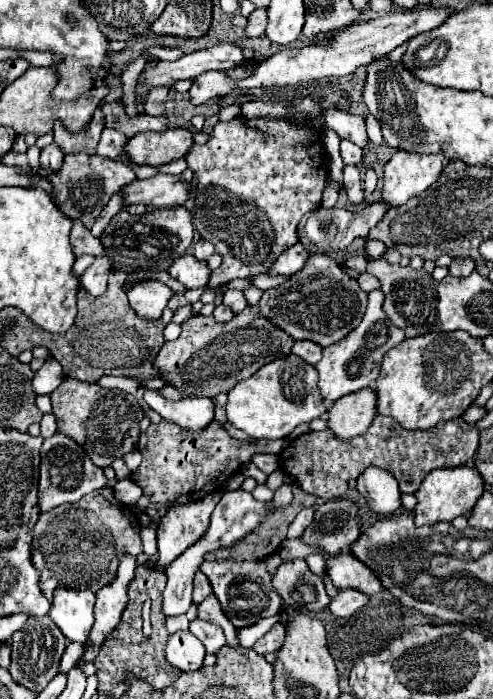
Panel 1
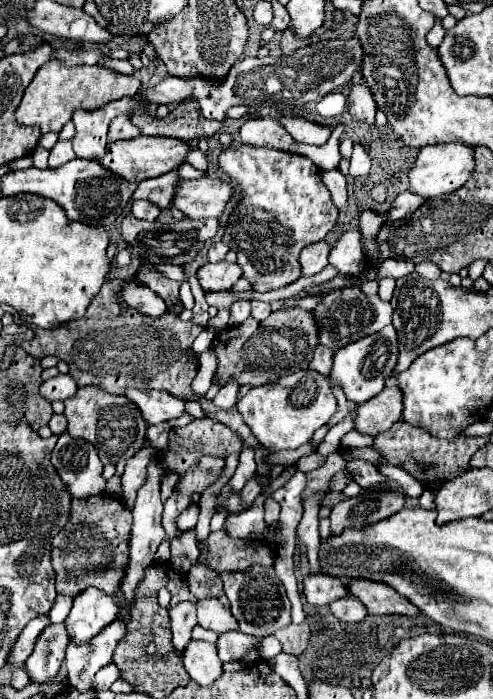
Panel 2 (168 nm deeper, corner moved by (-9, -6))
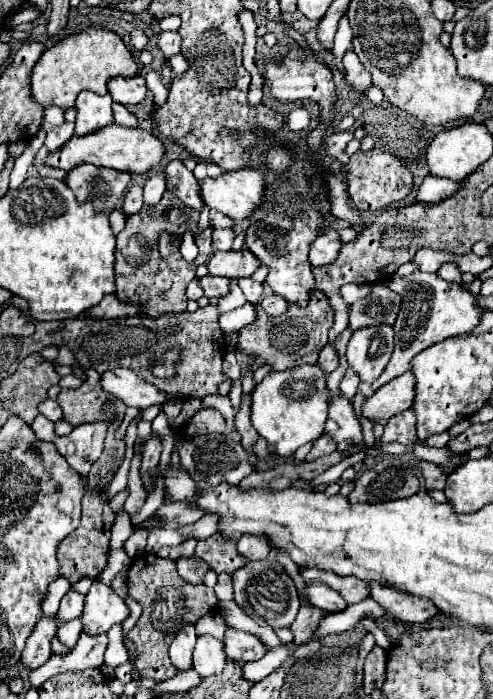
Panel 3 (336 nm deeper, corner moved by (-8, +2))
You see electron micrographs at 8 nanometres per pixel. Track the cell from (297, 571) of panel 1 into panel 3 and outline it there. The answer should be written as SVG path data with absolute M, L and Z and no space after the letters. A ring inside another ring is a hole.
M306 568L300 570L300 576L308 582L308 580L322 580L326 582L331 589L342 594L342 598L346 600L346 604L356 604L362 602L370 596L370 586L368 582L362 582L358 578L340 578L331 571L314 570L314 568Z

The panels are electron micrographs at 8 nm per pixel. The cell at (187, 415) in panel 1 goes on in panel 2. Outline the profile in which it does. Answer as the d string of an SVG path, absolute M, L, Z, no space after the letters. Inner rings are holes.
M127 390L125 394L127 398L131 398L131 402L135 402L145 418L147 424L161 424L161 422L169 422L173 418L179 418L185 414L185 404L181 398L167 394L167 392L159 392L159 390Z

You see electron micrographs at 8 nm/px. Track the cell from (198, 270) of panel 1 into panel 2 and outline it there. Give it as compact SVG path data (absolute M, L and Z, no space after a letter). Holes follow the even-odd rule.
M217 262L217 264L205 264L197 270L197 280L201 282L203 292L221 292L229 290L241 276L239 264L229 262Z

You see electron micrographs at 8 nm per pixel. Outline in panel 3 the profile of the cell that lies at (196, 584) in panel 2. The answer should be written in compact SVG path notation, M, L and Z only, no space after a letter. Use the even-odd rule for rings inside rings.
M180 558L176 560L176 566L178 566L178 574L190 584L200 584L202 576L208 572L208 564L198 558Z

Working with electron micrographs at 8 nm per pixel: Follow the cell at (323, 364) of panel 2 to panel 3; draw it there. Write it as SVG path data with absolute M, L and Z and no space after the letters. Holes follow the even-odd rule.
M330 344L320 352L318 366L320 366L326 374L330 374L330 372L334 372L334 370L338 368L338 354L334 352L334 348L332 348Z

